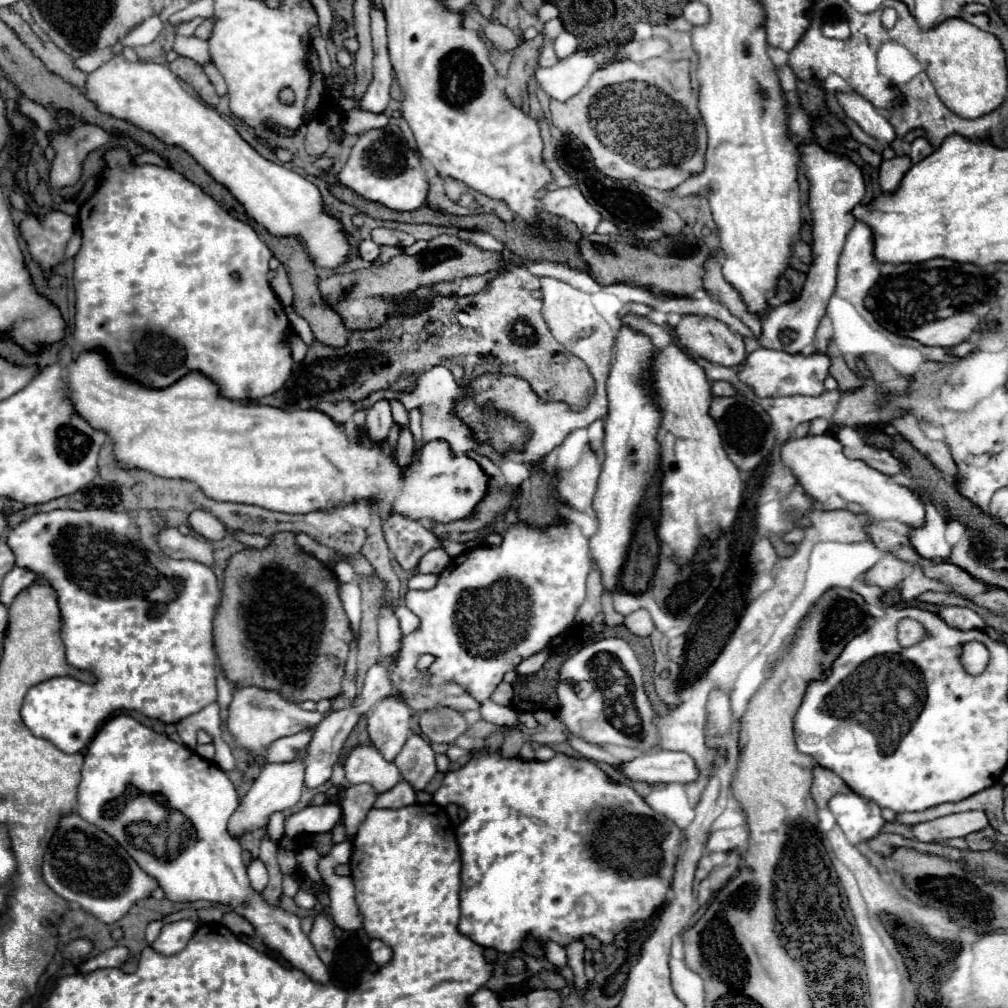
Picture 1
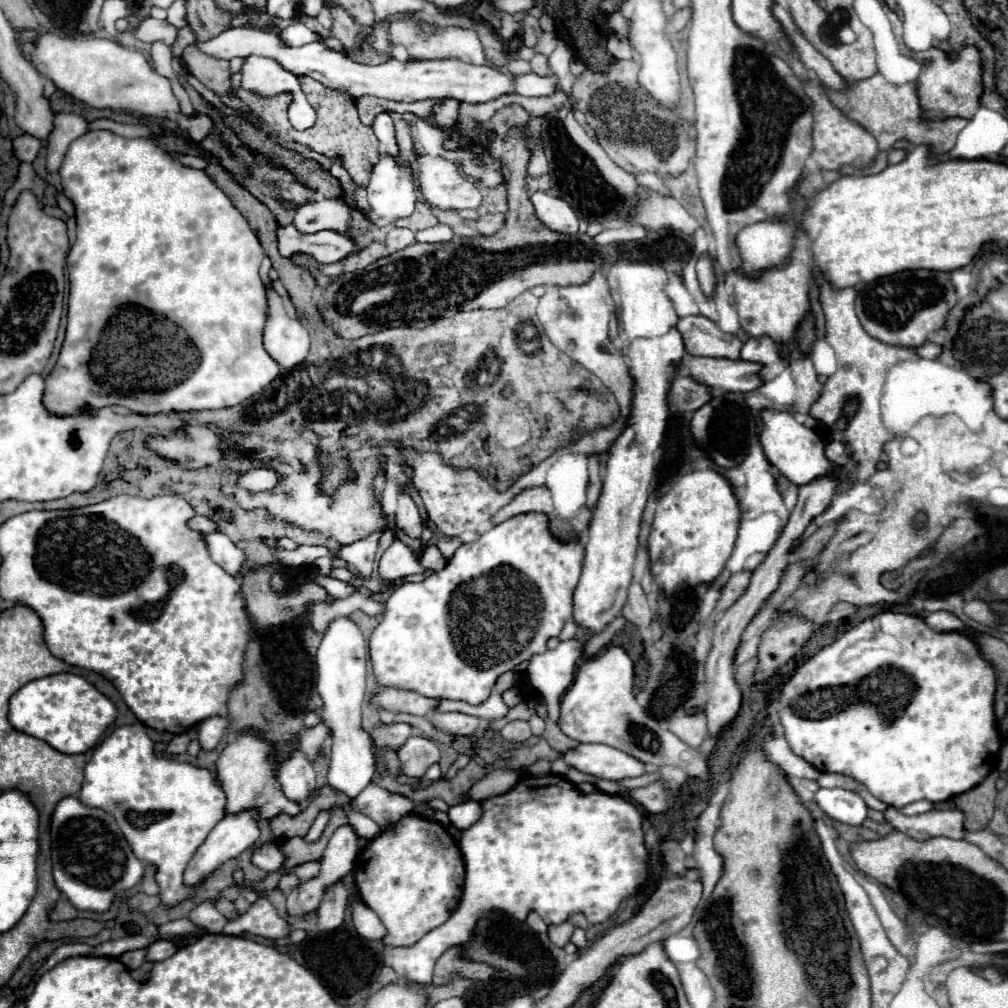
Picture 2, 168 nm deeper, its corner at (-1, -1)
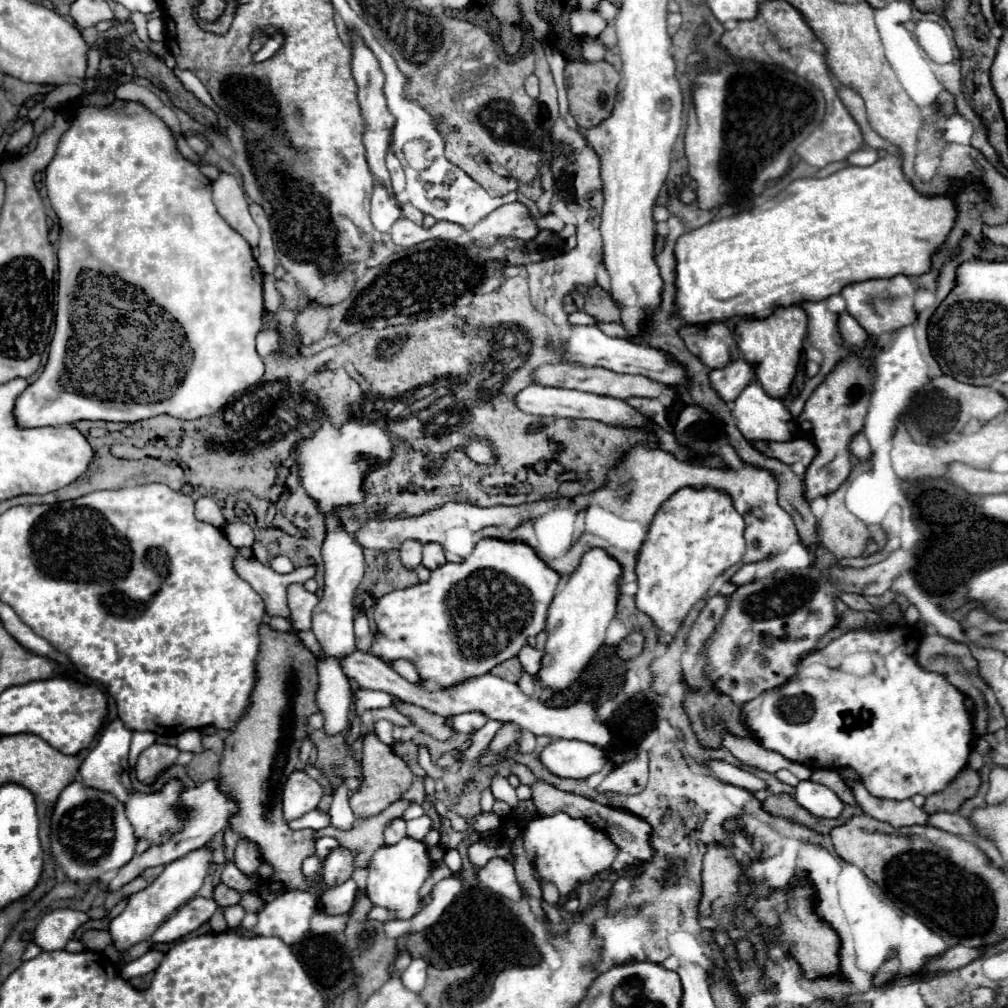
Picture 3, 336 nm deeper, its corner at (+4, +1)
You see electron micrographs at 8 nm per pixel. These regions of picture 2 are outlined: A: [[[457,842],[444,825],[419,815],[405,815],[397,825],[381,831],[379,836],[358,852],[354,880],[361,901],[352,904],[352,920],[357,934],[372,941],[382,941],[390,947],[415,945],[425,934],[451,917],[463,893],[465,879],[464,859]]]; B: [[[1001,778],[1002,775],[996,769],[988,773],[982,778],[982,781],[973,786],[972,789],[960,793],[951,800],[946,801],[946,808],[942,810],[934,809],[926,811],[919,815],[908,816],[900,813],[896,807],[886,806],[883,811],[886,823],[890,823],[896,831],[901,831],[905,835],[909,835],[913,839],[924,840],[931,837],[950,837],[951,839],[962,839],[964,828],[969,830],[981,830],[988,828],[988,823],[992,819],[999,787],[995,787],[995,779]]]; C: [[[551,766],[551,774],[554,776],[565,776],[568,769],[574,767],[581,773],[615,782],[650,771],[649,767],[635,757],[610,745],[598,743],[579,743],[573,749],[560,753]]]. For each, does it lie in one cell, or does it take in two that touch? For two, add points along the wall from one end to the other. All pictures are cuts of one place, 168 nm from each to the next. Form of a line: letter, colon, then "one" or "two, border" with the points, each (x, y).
A: two, border (360, 901), (366, 904), (380, 918), (387, 932), (382, 940)
B: two, border (946, 808), (957, 808), (962, 813), (964, 827)
C: one

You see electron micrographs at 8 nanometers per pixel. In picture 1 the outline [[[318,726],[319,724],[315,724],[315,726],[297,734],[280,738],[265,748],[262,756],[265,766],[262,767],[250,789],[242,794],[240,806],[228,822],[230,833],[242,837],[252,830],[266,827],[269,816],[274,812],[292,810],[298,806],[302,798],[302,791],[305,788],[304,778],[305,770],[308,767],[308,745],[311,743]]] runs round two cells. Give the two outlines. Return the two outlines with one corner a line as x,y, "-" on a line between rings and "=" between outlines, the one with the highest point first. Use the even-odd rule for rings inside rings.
315,724
315,726
302,730
297,734
285,736
275,742
271,742
271,744
265,748
262,760
265,761
265,763
278,763
290,760
299,750
308,747
318,726
319,724
=
308,747
299,750
290,760
265,763
250,789
242,794
241,803
228,822
229,832
242,837
252,830
266,827
271,814
276,811
292,810
298,806
305,788
305,770
308,767

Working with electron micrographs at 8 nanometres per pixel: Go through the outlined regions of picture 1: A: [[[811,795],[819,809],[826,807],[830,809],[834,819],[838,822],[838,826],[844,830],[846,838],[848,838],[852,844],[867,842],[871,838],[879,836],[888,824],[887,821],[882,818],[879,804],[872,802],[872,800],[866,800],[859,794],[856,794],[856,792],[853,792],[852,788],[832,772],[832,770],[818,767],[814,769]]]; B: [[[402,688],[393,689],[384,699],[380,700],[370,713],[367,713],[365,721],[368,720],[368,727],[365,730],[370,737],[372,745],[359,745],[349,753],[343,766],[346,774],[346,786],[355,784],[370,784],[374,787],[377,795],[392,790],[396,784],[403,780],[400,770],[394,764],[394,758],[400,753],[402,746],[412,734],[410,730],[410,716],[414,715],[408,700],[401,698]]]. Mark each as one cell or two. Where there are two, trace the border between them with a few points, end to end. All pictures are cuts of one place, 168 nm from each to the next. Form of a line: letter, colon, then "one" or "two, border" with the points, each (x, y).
A: two, border (852, 792), (836, 794), (827, 803), (827, 807)
B: two, border (372, 746), (387, 759), (393, 761)

